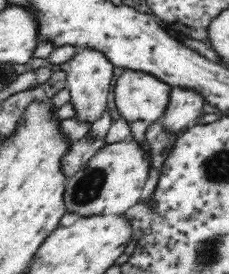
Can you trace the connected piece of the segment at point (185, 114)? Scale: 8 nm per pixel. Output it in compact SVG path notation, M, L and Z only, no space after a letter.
M176 86L169 90L166 108L158 121L164 132L181 134L206 109L207 106L199 94Z

